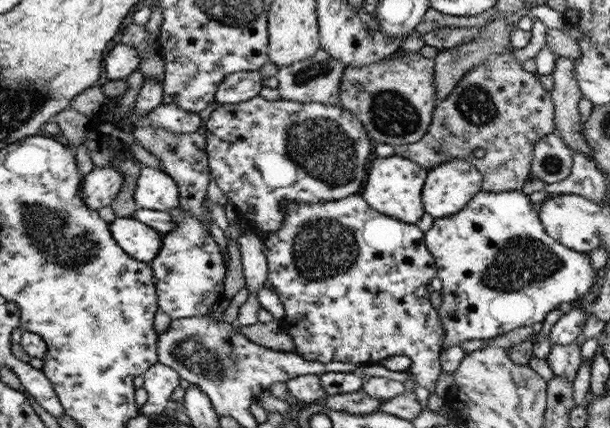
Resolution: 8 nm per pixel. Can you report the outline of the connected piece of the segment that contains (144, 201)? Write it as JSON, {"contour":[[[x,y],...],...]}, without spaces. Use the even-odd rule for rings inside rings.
{"contour":[[[143,166],[136,182],[134,200],[138,209],[170,211],[180,206],[180,188],[168,173]]]}

